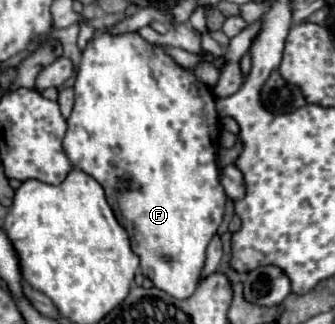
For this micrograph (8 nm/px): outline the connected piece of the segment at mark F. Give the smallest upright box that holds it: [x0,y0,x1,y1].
[63,31,225,299]

